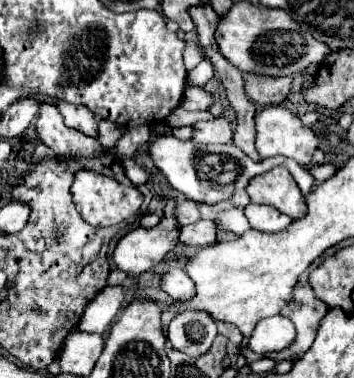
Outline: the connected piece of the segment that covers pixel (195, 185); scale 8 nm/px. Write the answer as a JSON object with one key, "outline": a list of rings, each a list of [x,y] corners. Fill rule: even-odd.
{"outline":[[[157,136],[155,142],[151,142],[149,152],[153,156],[155,166],[161,170],[161,174],[167,178],[167,182],[183,196],[195,200],[195,202],[219,202],[219,200],[229,200],[235,190],[245,190],[251,182],[251,178],[259,174],[267,174],[267,170],[275,166],[285,166],[289,168],[291,176],[295,182],[301,186],[303,194],[307,194],[313,186],[313,178],[307,168],[299,166],[295,160],[283,158],[283,156],[273,156],[261,162],[253,162],[243,150],[239,150],[235,144],[219,144],[219,146],[195,146],[191,140],[181,142],[175,136]],[[231,164],[241,166],[241,170],[231,170]]]}

